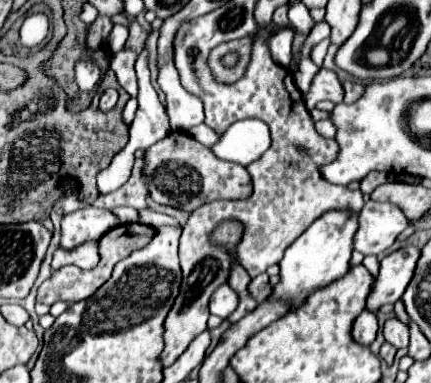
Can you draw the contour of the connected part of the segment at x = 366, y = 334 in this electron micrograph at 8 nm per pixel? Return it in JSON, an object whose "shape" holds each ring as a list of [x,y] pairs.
{"shape":[[[363,311],[353,323],[353,339],[361,345],[371,345],[377,335],[377,317],[371,311]]]}

